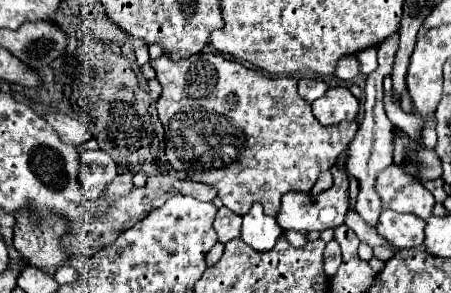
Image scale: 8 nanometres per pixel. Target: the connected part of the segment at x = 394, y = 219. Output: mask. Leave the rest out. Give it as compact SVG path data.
M382 210L376 230L384 240L388 240L392 248L404 250L424 242L424 226L426 222L414 214Z

